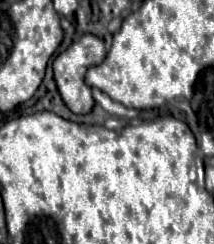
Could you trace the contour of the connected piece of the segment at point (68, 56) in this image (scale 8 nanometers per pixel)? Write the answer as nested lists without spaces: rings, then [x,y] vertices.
[[[83,35],[71,43],[69,49],[59,53],[53,61],[55,83],[63,97],[63,103],[77,115],[91,113],[95,101],[91,87],[85,85],[85,73],[99,65],[107,55],[103,39],[95,35]]]

